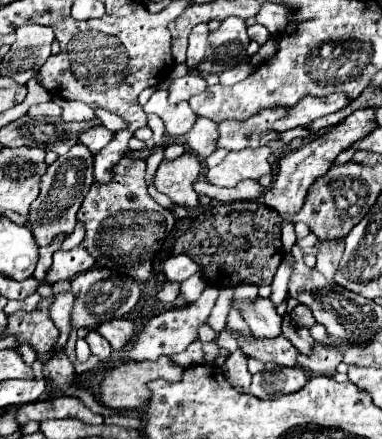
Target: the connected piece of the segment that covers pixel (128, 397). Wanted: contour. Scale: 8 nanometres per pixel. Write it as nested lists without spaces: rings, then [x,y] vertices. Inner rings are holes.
[[[159,357],[157,361],[127,361],[127,363],[115,367],[113,371],[109,371],[109,375],[101,381],[99,401],[117,411],[141,409],[151,397],[151,391],[147,389],[149,381],[165,379],[169,383],[177,383],[177,381],[181,381],[181,375],[183,375],[183,367],[173,363],[169,357]]]

